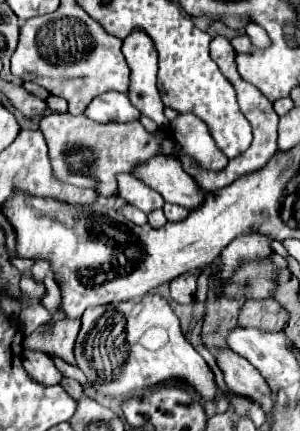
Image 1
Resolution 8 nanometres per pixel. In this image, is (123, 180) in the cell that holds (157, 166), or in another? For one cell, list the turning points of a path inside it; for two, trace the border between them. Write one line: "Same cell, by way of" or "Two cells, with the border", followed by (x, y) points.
Two cells, with the border (133, 174), (139, 180), (146, 183), (146, 185), (152, 187), (154, 191), (158, 191), (165, 202)

